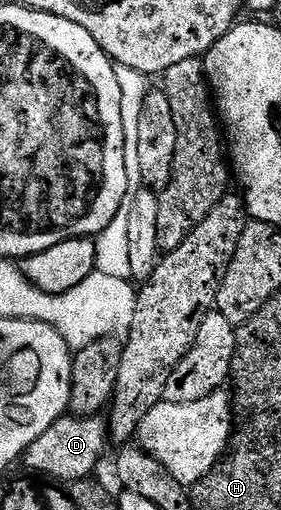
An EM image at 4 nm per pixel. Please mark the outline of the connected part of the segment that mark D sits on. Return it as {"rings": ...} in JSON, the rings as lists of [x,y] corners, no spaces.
{"rings":[[[67,414],[52,426],[24,453],[24,461],[31,473],[51,476],[54,480],[84,480],[93,477],[94,467],[102,460],[108,445],[108,424],[101,415],[76,416]]]}

